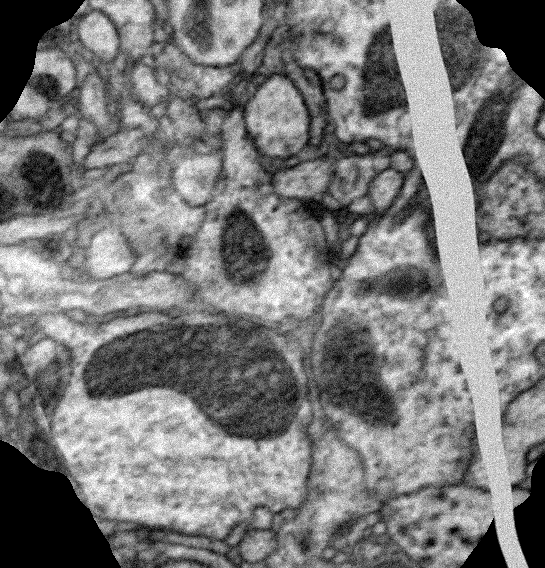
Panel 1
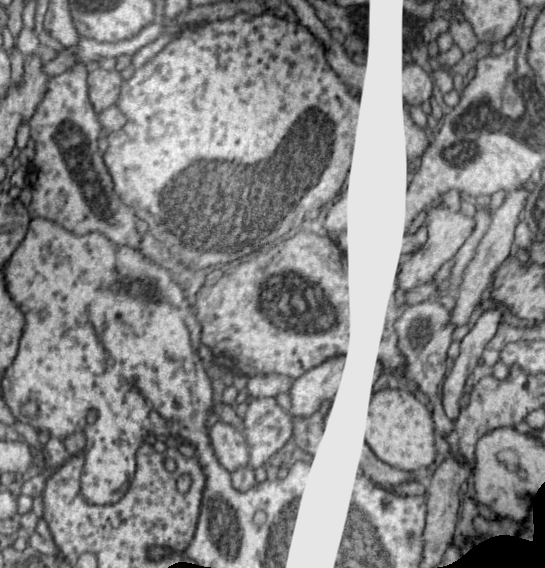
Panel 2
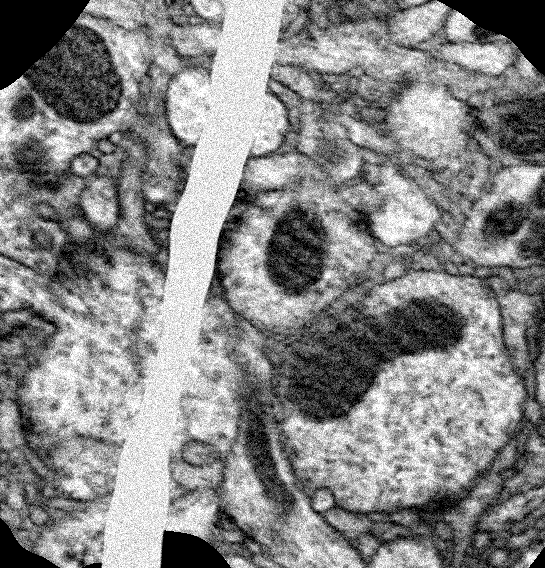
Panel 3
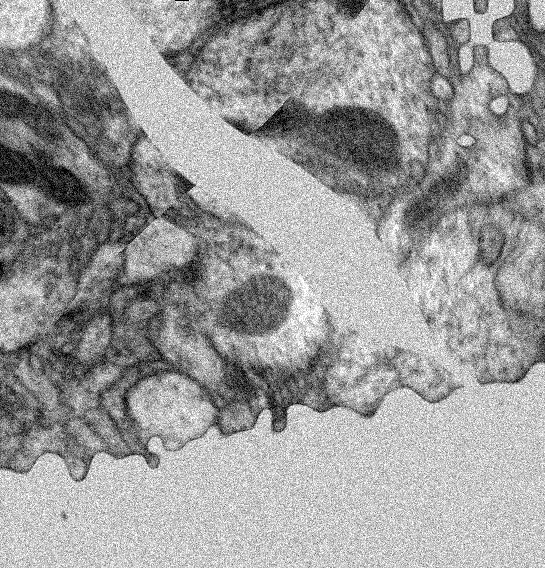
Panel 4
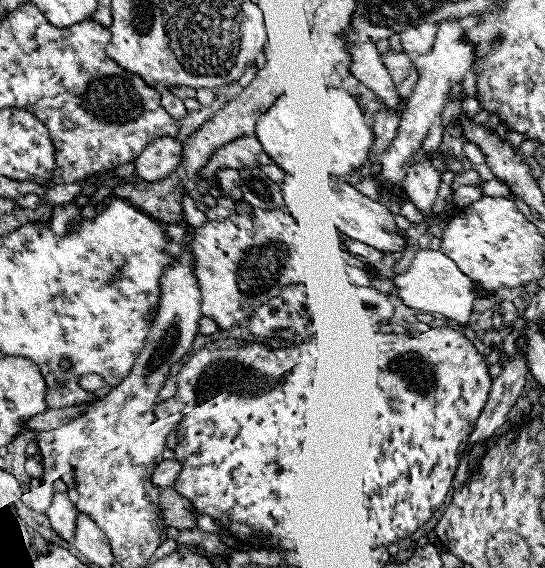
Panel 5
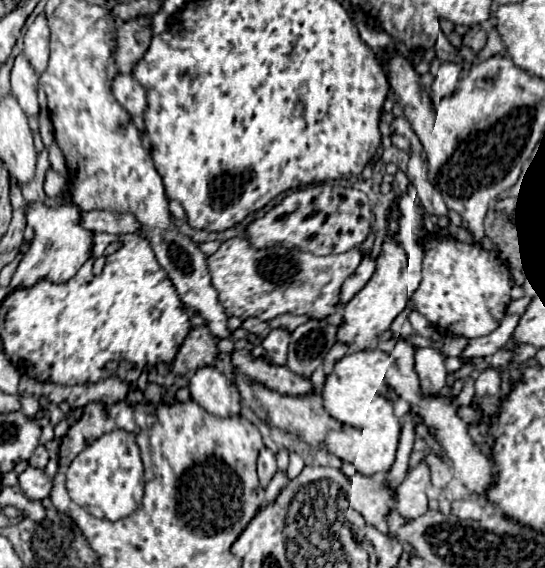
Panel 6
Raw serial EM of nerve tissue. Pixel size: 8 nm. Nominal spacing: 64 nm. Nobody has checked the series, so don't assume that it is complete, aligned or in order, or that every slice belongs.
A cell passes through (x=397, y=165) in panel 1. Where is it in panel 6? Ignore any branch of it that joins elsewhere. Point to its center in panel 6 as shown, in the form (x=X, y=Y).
(x=267, y=466)

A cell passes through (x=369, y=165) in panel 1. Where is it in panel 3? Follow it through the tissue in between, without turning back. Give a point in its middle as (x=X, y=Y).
(x=157, y=189)

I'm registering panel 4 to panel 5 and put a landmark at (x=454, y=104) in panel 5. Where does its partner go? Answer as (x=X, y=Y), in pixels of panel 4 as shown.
(x=43, y=408)

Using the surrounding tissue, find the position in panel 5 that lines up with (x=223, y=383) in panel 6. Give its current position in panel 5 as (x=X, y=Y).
(x=168, y=168)

